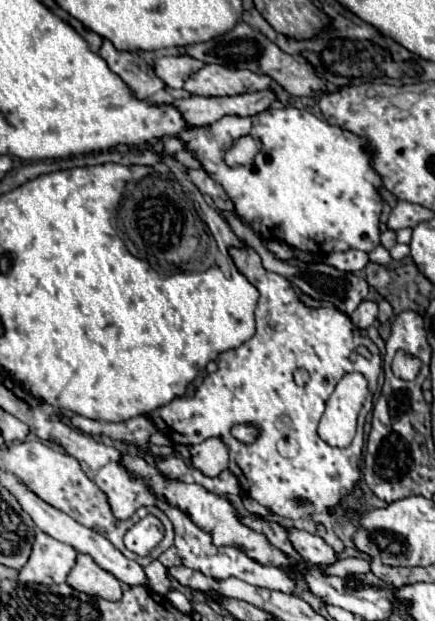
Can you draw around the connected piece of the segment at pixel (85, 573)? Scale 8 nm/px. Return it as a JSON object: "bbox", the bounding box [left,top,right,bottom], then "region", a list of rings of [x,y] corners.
{"bbox":[67,553,121,601],"region":[[[83,553],[77,555],[77,563],[67,575],[67,583],[73,589],[93,597],[103,597],[107,601],[121,599],[121,583],[111,573],[97,567],[95,561]]]}

